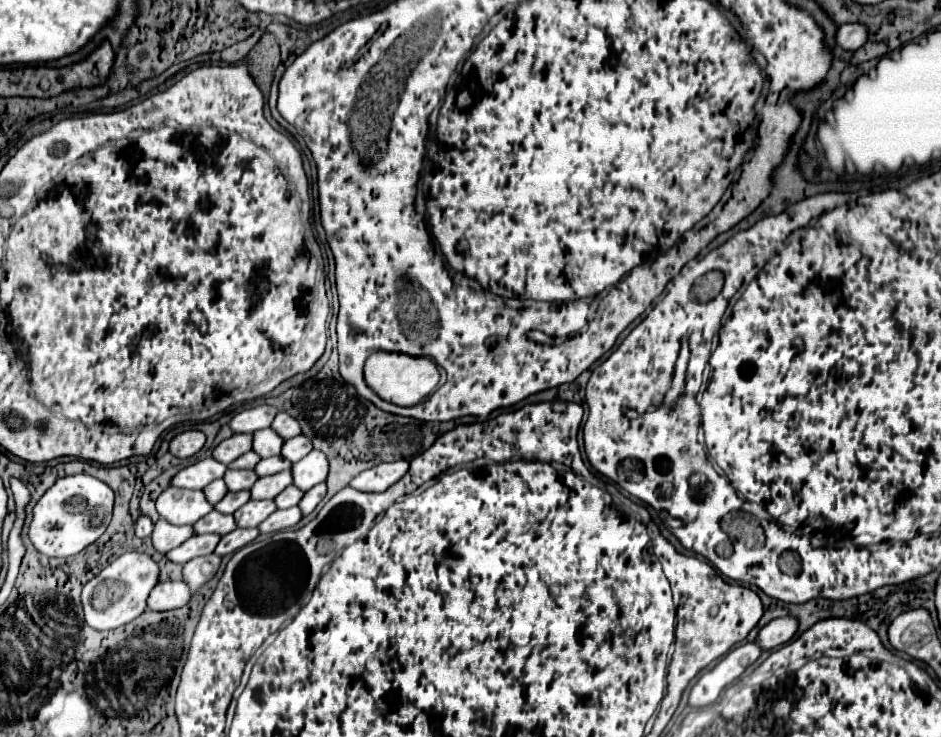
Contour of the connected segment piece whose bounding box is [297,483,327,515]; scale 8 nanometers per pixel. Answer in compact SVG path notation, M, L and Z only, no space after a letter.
M319 483L319 485L315 485L313 489L309 489L309 491L305 491L305 495L303 495L303 499L299 501L299 509L301 509L301 513L303 515L309 515L315 507L317 507L317 503L323 499L323 495L325 495L325 491L327 491L327 487L325 487L325 483Z

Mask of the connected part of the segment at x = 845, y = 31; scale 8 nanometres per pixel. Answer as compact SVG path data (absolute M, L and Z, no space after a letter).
M841 25L835 33L835 45L845 51L859 49L863 41L867 41L867 29L863 29L863 25Z

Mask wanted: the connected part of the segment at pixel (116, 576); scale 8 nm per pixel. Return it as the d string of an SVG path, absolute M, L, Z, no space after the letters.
M125 553L111 565L107 565L99 575L83 585L81 605L85 613L85 623L95 631L117 629L127 625L145 611L147 593L155 587L159 577L157 563L145 553Z

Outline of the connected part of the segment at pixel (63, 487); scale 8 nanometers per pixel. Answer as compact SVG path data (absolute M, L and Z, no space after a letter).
M91 475L61 477L33 507L29 539L47 557L69 557L95 543L107 529L113 511L113 491Z

